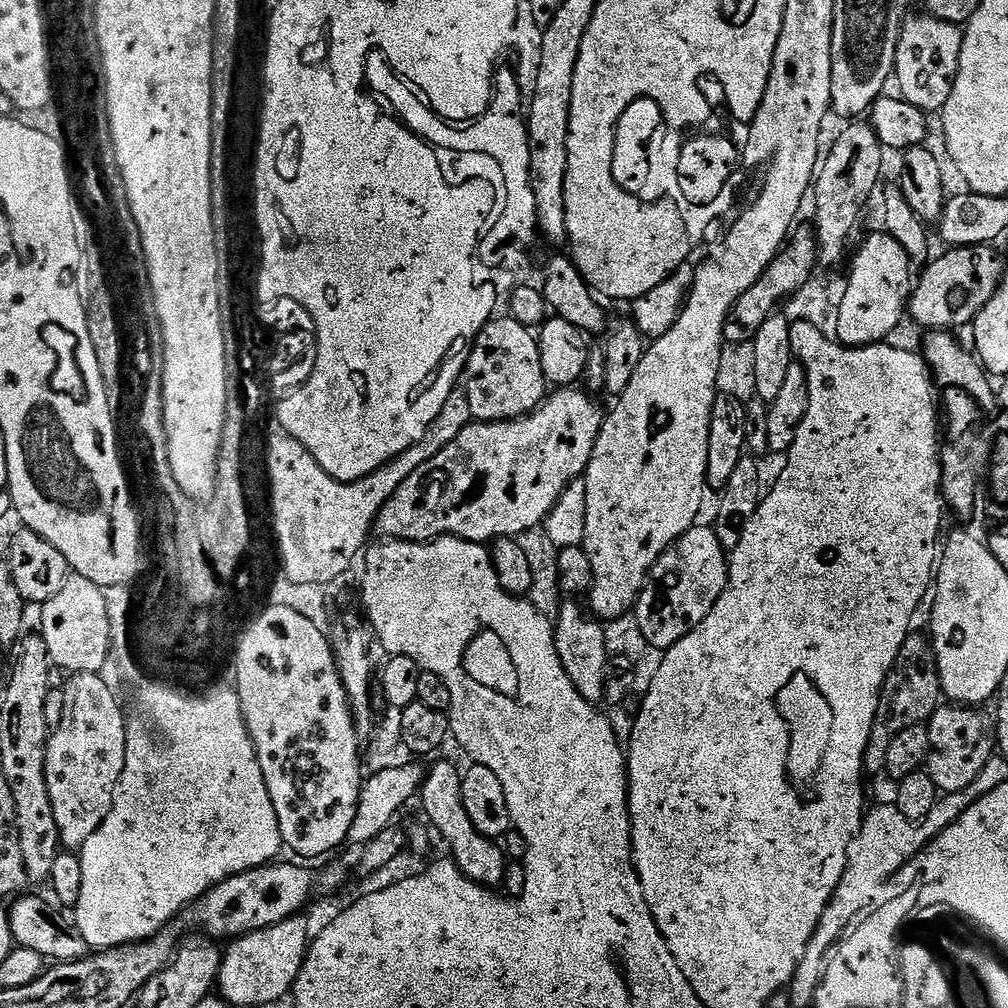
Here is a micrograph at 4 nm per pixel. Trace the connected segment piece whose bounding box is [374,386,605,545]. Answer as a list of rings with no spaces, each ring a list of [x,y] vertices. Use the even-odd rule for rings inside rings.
[[[572,386],[556,390],[530,416],[519,420],[473,422],[430,462],[418,466],[376,515],[375,535],[389,540],[431,542],[445,536],[468,540],[472,544],[487,545],[505,538],[517,538],[523,532],[539,529],[554,510],[564,491],[581,479],[594,454],[596,439],[604,424],[605,413],[588,392]]]

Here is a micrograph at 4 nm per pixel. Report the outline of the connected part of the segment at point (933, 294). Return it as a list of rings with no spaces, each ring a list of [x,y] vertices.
[[[989,245],[955,247],[940,258],[936,257],[923,269],[924,274],[917,279],[911,291],[908,314],[917,326],[929,331],[958,330],[971,325],[986,302],[996,293],[1001,278],[1006,274],[1003,258]]]

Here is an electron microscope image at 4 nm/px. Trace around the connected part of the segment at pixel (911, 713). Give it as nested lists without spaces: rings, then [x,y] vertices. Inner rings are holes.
[[[909,635],[908,641],[902,646],[886,678],[884,687],[880,690],[878,710],[864,755],[864,770],[869,777],[881,775],[884,772],[890,742],[894,742],[894,738],[898,738],[902,730],[910,730],[910,726],[927,725],[942,704],[940,672],[936,669],[936,654],[925,637],[923,640],[922,637],[916,635]]]

